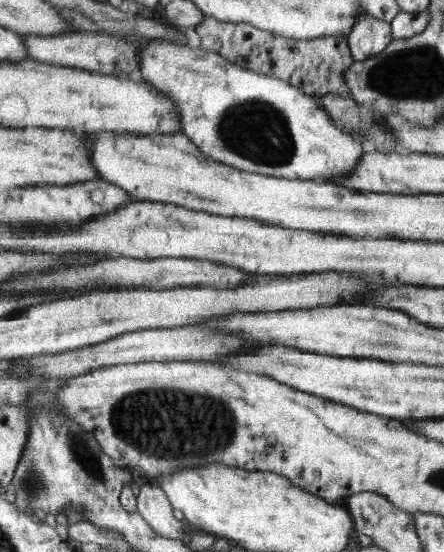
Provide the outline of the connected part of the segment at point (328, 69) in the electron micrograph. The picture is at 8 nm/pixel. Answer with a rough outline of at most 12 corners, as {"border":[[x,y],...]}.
{"border":[[345,37],[291,39],[299,75],[278,75],[310,96],[352,97]]}

